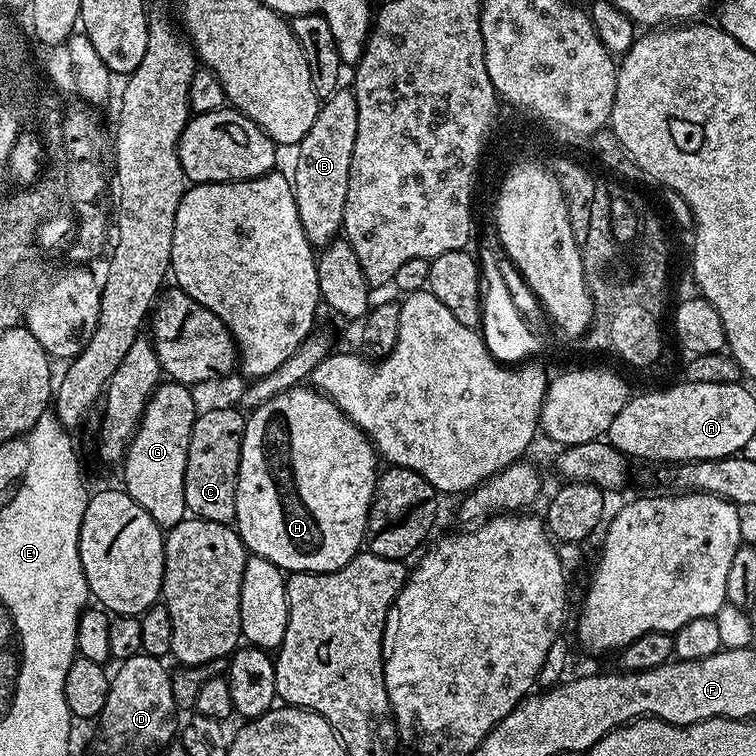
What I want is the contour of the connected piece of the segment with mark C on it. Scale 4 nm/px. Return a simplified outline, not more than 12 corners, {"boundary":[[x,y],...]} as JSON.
{"boundary":[[201,411],[186,454],[184,506],[231,525],[246,416]]}

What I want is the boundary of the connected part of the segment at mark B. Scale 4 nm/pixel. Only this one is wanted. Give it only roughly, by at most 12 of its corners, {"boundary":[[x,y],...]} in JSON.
{"boundary":[[358,102],[321,103],[290,172],[313,249],[341,235]]}

